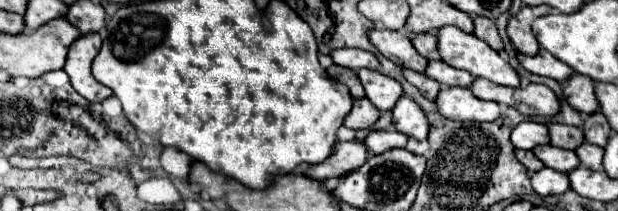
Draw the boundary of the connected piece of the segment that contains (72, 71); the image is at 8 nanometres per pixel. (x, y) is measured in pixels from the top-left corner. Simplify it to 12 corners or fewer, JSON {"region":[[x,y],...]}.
{"region":[[99,33],[71,43],[63,71],[75,91],[91,103],[113,95],[91,75],[101,49]]}

